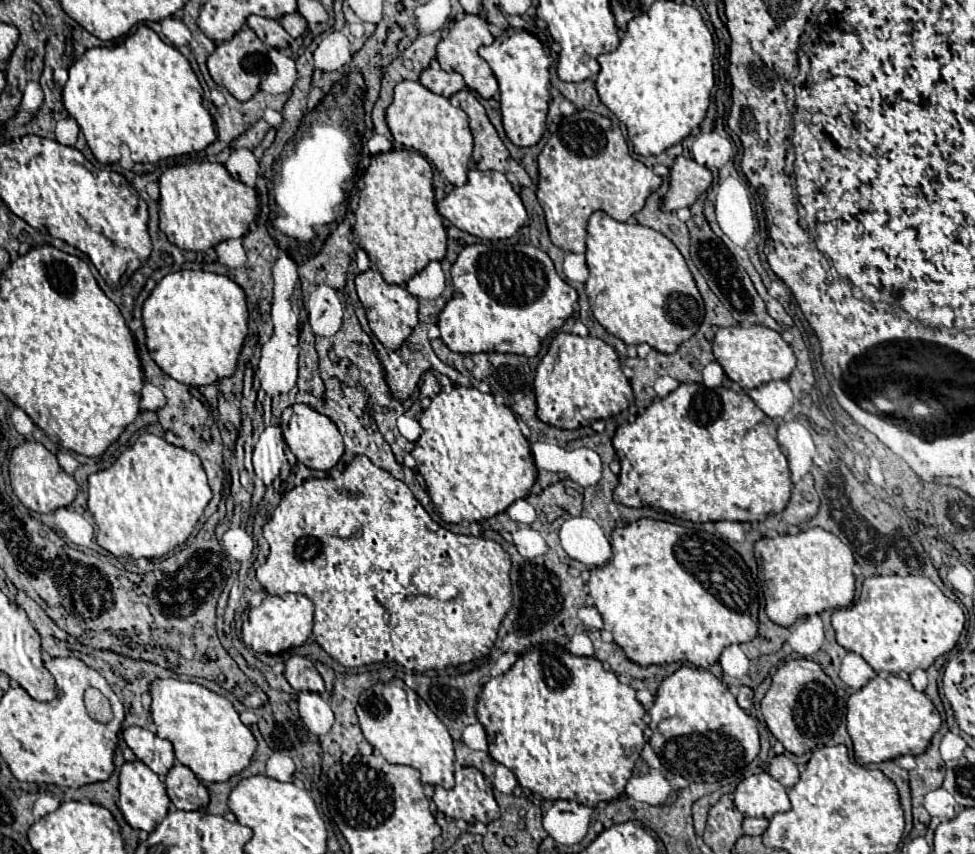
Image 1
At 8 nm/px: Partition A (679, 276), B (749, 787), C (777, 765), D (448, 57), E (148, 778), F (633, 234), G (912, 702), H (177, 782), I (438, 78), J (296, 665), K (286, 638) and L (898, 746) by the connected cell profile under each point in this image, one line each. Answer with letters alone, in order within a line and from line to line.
A F
B
C
D
E
G L
H
I
J
K

